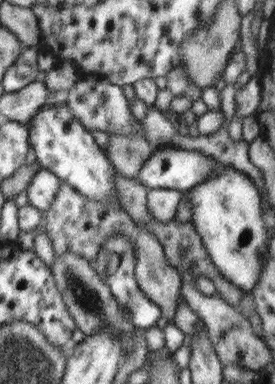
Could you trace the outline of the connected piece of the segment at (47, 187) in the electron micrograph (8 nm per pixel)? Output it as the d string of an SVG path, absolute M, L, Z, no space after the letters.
M38 169L26 186L27 205L35 212L43 212L49 208L56 191L60 187L60 180L49 170Z

